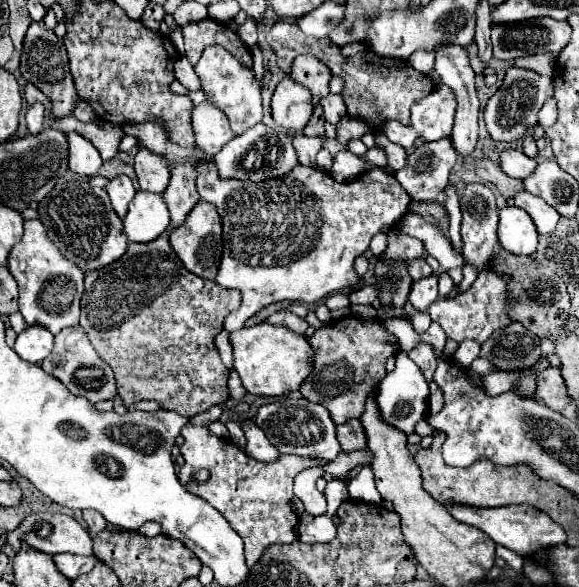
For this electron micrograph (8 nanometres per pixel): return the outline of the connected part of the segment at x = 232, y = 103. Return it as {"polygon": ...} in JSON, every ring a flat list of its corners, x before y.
{"polygon":[[208,46,202,52,200,62,196,64,196,74,202,80,204,94,214,100,214,104,228,116,232,132,242,134,248,128,262,122,262,98,260,98,260,80,254,78,252,68,242,66,228,50,220,46]]}

